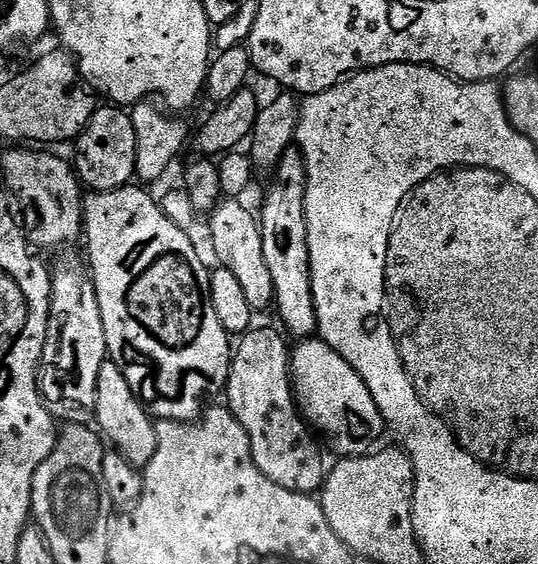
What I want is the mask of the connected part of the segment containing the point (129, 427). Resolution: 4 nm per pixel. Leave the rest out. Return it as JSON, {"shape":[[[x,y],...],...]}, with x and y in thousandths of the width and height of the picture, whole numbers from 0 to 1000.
{"shape":[[[195,638],[190,660],[182,660],[177,754],[203,785],[210,784],[212,798],[245,826],[266,830],[279,823],[290,800],[290,748],[242,681],[234,681],[234,667],[227,667],[223,654],[204,638]]]}

